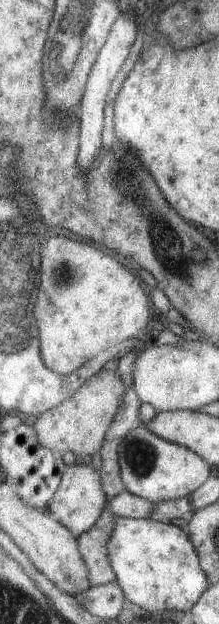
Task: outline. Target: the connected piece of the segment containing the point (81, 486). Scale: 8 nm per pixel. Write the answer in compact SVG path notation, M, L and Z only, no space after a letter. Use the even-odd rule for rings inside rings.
M77 459L66 470L66 474L61 480L60 488L50 505L49 513L53 513L64 526L70 528L75 537L79 537L98 522L98 518L101 517L106 506L107 496L103 487L101 470L94 470L83 459Z

